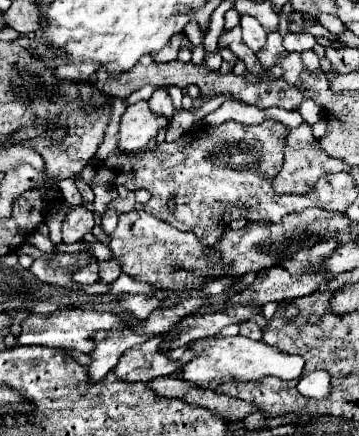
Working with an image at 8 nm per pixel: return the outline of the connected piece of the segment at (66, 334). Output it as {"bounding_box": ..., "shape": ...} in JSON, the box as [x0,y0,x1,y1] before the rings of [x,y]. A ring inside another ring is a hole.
{"bounding_box":[21,310,127,354],"shape":[[[57,310],[51,314],[35,314],[31,312],[21,324],[21,342],[23,346],[51,346],[51,348],[73,348],[83,354],[89,354],[93,344],[93,334],[99,330],[123,330],[127,322],[119,318],[115,312],[95,312],[95,310]]]}

